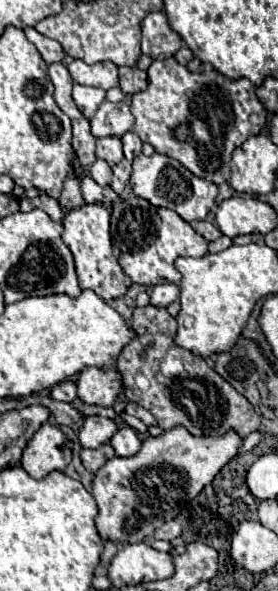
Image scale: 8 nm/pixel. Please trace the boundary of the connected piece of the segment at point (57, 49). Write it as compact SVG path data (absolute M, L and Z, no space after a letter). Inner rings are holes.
M25 28L25 34L27 34L29 42L39 50L39 54L43 56L43 60L45 60L47 64L63 62L65 50L63 50L63 46L61 46L57 40L51 40L51 38L41 36L35 28Z

